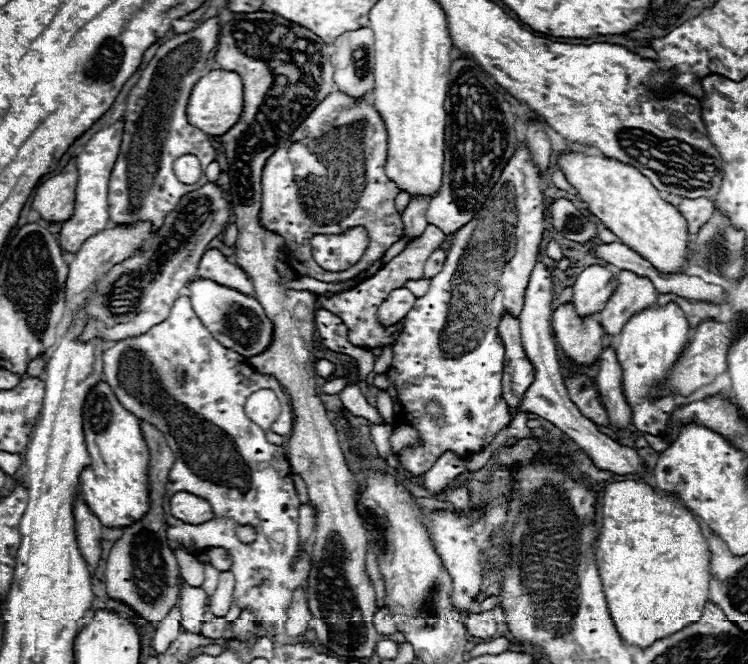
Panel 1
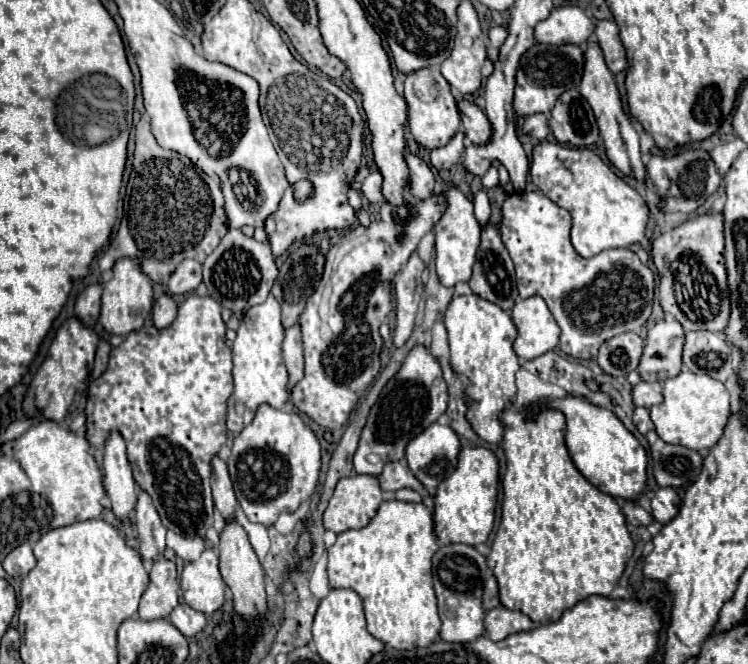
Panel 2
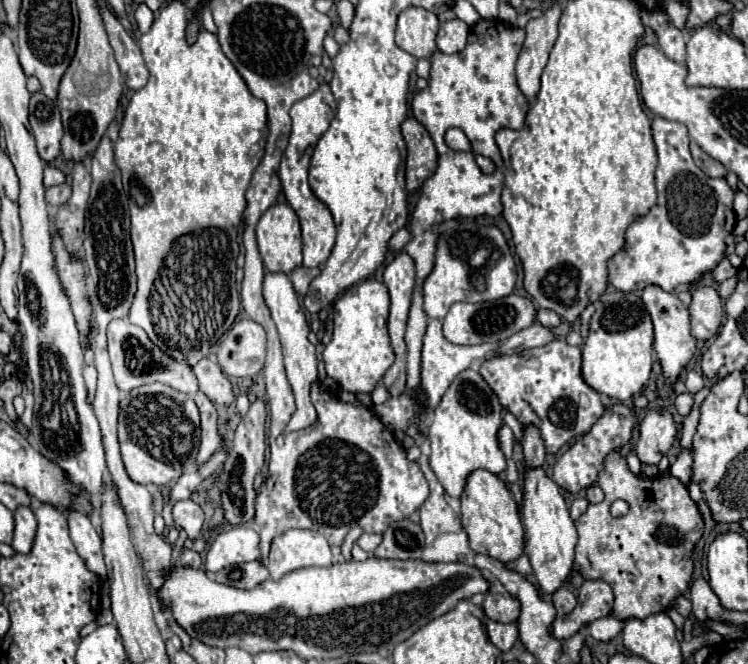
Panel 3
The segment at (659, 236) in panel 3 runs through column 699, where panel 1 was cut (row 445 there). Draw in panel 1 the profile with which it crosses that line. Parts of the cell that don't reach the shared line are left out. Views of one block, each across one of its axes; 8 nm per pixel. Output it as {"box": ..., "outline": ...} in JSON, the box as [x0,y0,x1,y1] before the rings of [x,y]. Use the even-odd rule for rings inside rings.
{"box":[102,296,310,626],"outline":[[[178,296],[178,300],[172,306],[172,314],[168,320],[156,324],[142,336],[126,338],[120,342],[114,342],[102,352],[102,372],[104,380],[110,384],[112,392],[116,394],[118,402],[132,412],[138,420],[150,422],[154,428],[158,428],[166,436],[168,448],[174,452],[174,464],[168,472],[166,482],[166,496],[164,496],[164,516],[166,516],[166,538],[172,550],[182,544],[184,550],[206,550],[206,548],[224,548],[228,550],[230,558],[234,560],[230,572],[236,576],[236,590],[234,590],[234,602],[240,604],[242,610],[250,610],[256,620],[264,622],[266,626],[284,624],[292,592],[298,586],[306,586],[310,560],[302,556],[294,570],[290,566],[296,550],[298,550],[298,508],[300,500],[294,490],[292,482],[292,468],[286,458],[286,448],[270,444],[266,440],[266,432],[256,426],[244,412],[246,398],[262,388],[274,390],[282,404],[282,412],[272,424],[272,432],[276,434],[290,434],[294,420],[290,410],[290,398],[284,392],[284,388],[274,380],[272,376],[262,376],[254,368],[250,368],[248,360],[230,350],[224,348],[198,320],[198,316],[192,310],[188,296]],[[176,492],[190,492],[194,496],[200,496],[206,500],[212,510],[214,518],[202,524],[188,524],[172,516],[170,512],[170,498]],[[238,526],[252,526],[256,530],[256,540],[250,544],[244,544],[236,536]]]}

